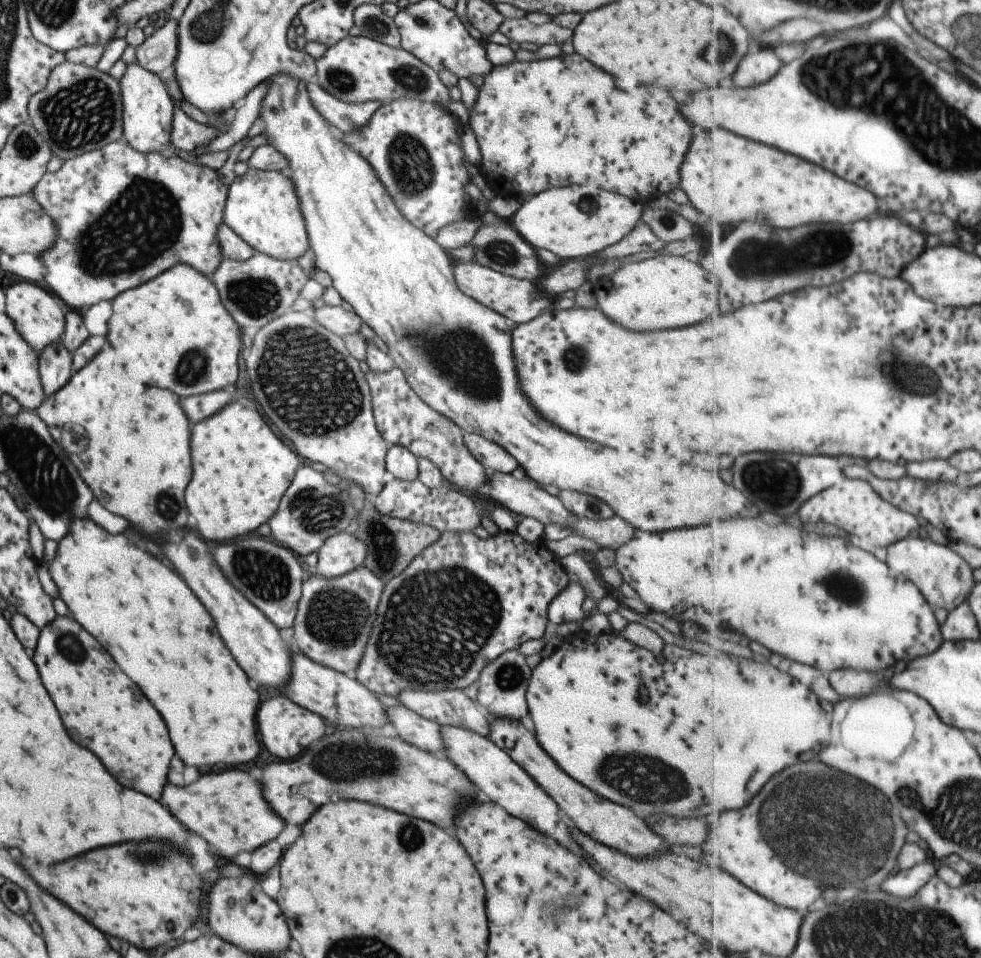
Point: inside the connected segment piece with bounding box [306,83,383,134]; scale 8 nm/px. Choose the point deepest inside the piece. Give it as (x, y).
(344, 117)

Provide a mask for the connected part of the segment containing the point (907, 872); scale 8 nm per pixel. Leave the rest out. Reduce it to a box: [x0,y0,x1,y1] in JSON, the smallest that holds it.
[883,859,938,898]

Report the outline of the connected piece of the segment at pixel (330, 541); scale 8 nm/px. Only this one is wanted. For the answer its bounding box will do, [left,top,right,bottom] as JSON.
[315,530,366,578]

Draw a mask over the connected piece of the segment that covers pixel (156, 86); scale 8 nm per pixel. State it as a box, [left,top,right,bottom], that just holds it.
[119,64,173,153]

